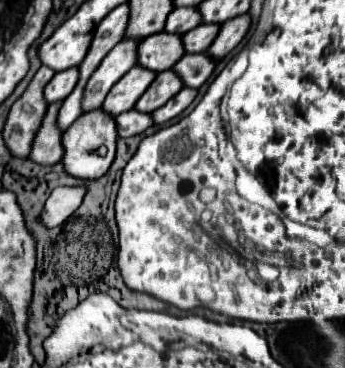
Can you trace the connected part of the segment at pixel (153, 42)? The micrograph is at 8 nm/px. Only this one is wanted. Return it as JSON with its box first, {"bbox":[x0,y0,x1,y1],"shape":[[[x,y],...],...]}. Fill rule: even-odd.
{"bbox":[138,32,184,72],"shape":[[[158,32],[144,38],[138,46],[138,64],[154,72],[170,70],[184,56],[182,36],[170,32]]]}

